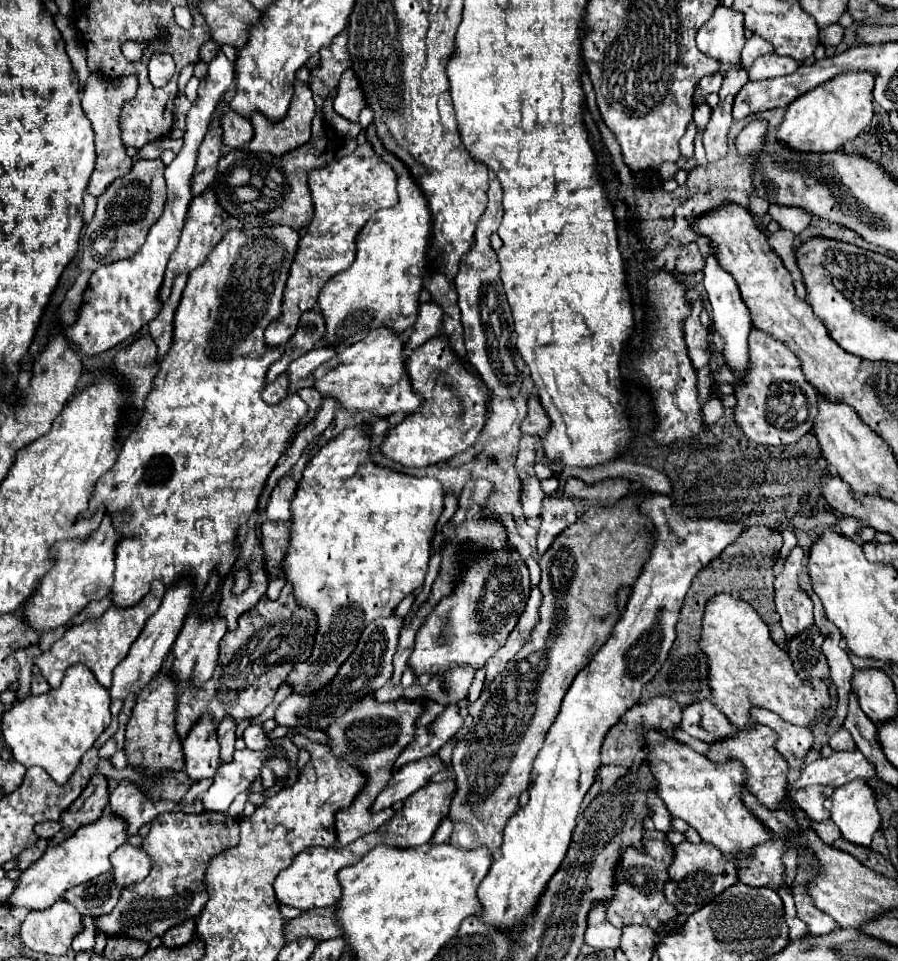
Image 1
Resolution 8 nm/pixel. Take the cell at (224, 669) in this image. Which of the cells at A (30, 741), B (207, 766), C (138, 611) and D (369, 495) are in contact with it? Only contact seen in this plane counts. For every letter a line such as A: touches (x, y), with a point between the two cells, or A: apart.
A: apart
B: touches (201, 718)
C: apart
D: touches (315, 628)

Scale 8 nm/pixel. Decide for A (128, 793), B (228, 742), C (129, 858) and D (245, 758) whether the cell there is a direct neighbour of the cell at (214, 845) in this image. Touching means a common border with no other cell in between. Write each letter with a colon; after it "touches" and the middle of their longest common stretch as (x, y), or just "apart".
A: touches (176, 810)
B: apart
C: touches (148, 873)
D: touches (215, 811)

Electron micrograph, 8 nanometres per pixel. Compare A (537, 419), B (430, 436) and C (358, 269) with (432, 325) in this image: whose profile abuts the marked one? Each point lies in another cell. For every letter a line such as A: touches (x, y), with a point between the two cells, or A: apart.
A: apart
B: touches (421, 344)
C: touches (414, 321)

